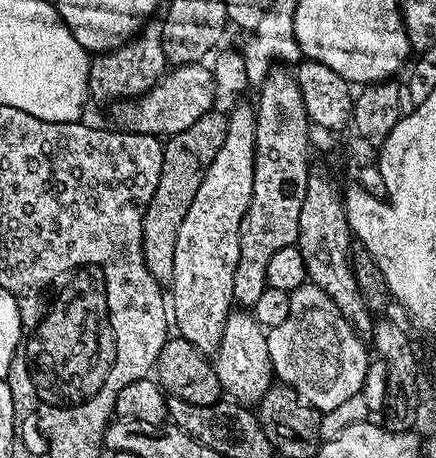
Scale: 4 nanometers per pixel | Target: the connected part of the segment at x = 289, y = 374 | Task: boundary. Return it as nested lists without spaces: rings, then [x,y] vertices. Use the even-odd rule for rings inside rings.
[[[306,284],[301,286],[298,290],[292,291],[289,295],[289,299],[291,300],[291,312],[287,316],[287,320],[283,320],[283,324],[272,327],[267,333],[267,352],[271,356],[271,364],[273,365],[273,373],[276,381],[291,387],[292,390],[299,395],[302,402],[306,402],[308,406],[313,407],[313,409],[318,412],[328,412],[335,408],[339,408],[339,404],[347,404],[347,400],[351,400],[355,395],[361,393],[361,389],[365,383],[365,377],[369,371],[371,354],[367,346],[367,351],[365,351],[365,346],[361,343],[364,342],[362,335],[358,334],[357,331],[353,329],[353,325],[351,325],[348,318],[343,317],[343,315],[338,314],[337,311],[333,309],[333,301],[327,296],[327,292],[323,292],[323,288],[319,288],[312,284]]]

